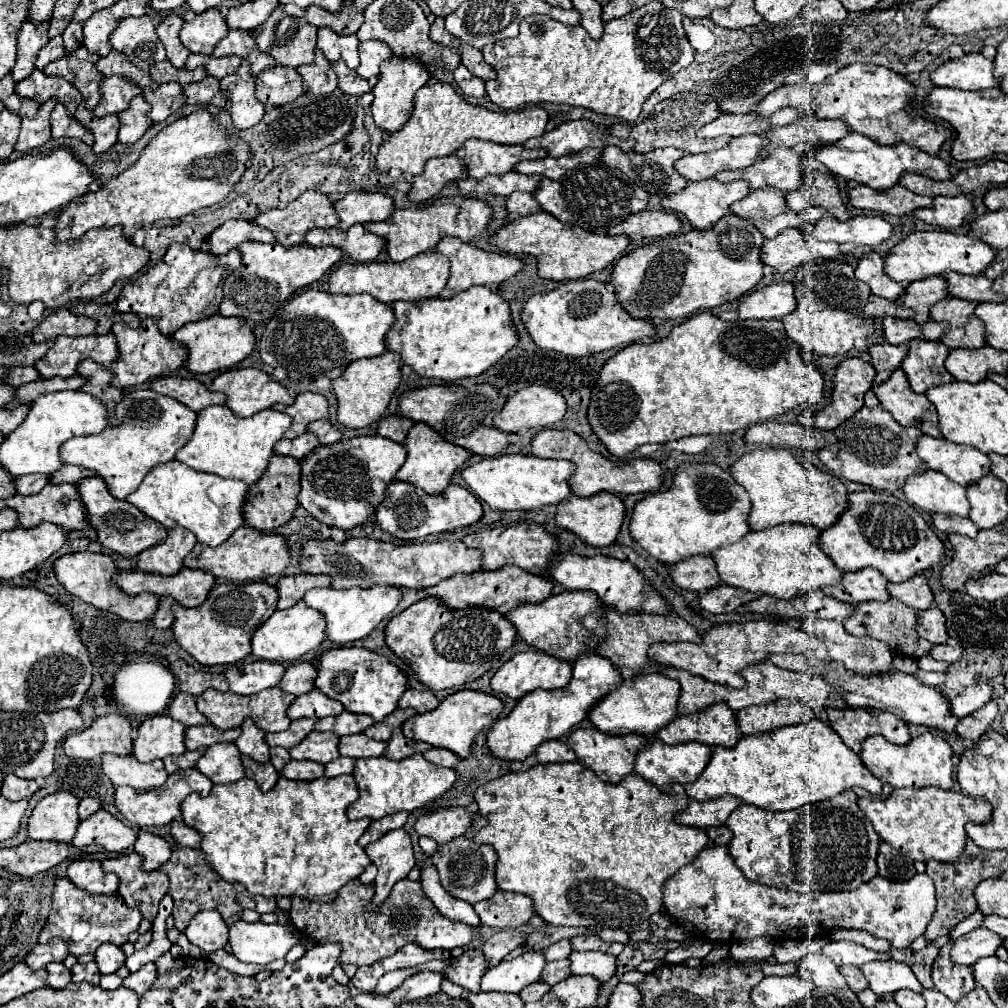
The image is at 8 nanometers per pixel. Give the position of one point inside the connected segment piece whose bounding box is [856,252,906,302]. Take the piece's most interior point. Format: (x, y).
(870, 269)

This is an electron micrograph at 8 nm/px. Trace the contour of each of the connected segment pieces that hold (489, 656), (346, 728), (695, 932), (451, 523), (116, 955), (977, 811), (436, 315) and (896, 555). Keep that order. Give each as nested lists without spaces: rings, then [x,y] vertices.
[[[430,596],[396,614],[386,626],[386,644],[412,664],[418,680],[430,690],[446,690],[480,678],[516,642],[516,636],[514,624],[496,610],[452,610]]]
[[[342,712],[338,716],[320,718],[316,722],[316,730],[320,730],[320,732],[336,732],[338,736],[348,736],[348,734],[360,734],[372,724],[374,724],[372,716],[354,714],[354,712]]]
[[[708,846],[702,854],[698,854],[698,858],[692,864],[688,864],[684,870],[678,872],[678,876],[672,876],[672,880],[664,884],[664,908],[692,936],[716,944],[734,944],[738,940],[748,938],[768,938],[772,942],[778,942],[802,936],[822,936],[840,928],[856,928],[866,930],[878,938],[886,938],[896,948],[908,948],[914,942],[914,938],[924,934],[928,922],[932,920],[936,898],[934,884],[926,874],[916,874],[906,882],[890,882],[882,876],[874,876],[868,884],[860,884],[860,888],[852,892],[798,894],[748,880],[736,866],[728,846]]]
[[[394,480],[388,484],[386,498],[380,504],[380,508],[376,510],[376,520],[378,520],[380,528],[384,532],[388,532],[390,536],[410,542],[410,540],[418,540],[418,538],[426,538],[430,534],[440,534],[446,530],[472,526],[482,518],[482,514],[484,514],[484,510],[482,510],[480,500],[462,486],[450,484],[444,490],[444,494],[430,496],[424,490],[420,490],[408,482]]]
[[[104,942],[96,950],[96,962],[98,962],[98,968],[102,974],[114,974],[120,966],[124,966],[124,960],[126,960],[126,956],[124,956],[122,948],[116,944]]]
[[[900,788],[894,790],[886,800],[864,796],[858,798],[858,804],[886,844],[894,846],[908,858],[922,862],[938,860],[956,864],[966,846],[964,826],[968,822],[986,824],[992,820],[992,806],[984,798],[970,798],[938,788]]]
[[[474,286],[448,300],[426,298],[418,302],[394,302],[396,322],[386,336],[386,346],[400,352],[402,362],[424,378],[454,382],[486,372],[520,340],[512,324],[508,302],[488,286]]]
[[[850,492],[848,508],[840,520],[822,532],[822,548],[828,556],[844,568],[844,572],[856,572],[862,568],[876,568],[890,582],[904,582],[944,558],[944,544],[920,516],[920,512],[902,498],[888,492]]]

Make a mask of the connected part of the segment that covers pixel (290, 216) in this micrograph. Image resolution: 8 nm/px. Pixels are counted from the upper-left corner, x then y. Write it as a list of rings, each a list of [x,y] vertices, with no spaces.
[[[304,192],[294,202],[284,208],[274,208],[266,214],[260,214],[256,224],[274,232],[276,240],[282,246],[296,246],[304,242],[308,230],[338,226],[340,218],[336,214],[334,202],[320,192]]]

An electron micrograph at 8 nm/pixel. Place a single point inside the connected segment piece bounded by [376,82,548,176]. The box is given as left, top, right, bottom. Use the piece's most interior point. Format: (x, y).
(442, 121)

